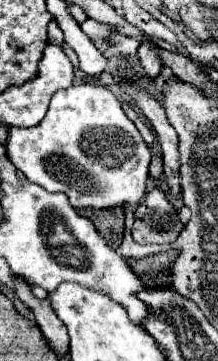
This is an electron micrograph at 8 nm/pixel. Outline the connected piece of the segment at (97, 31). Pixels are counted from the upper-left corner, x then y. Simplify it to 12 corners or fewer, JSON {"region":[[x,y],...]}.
{"region":[[85,20],[81,24],[89,38],[105,40],[113,34],[109,26],[95,20]]}

